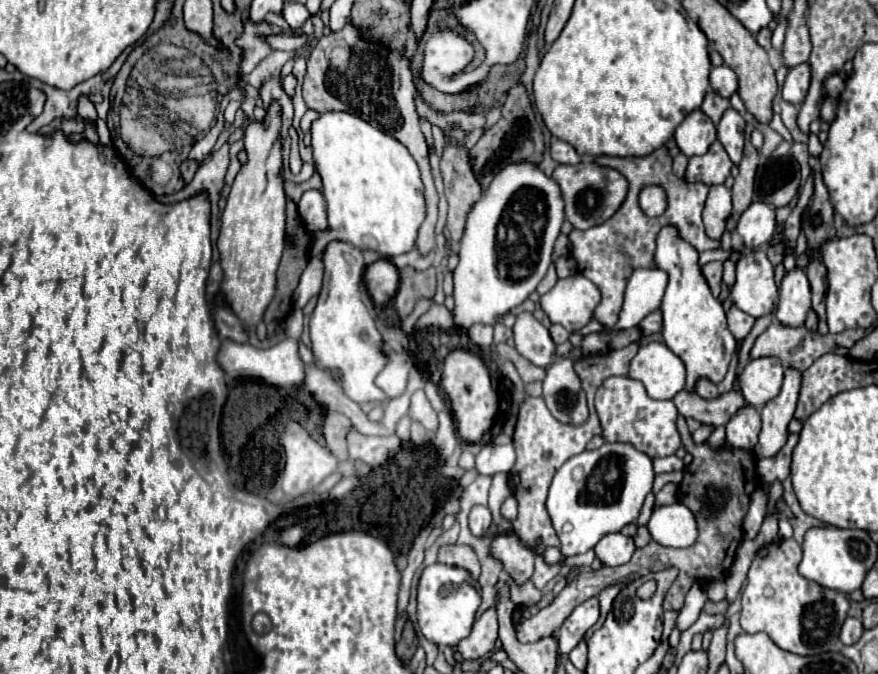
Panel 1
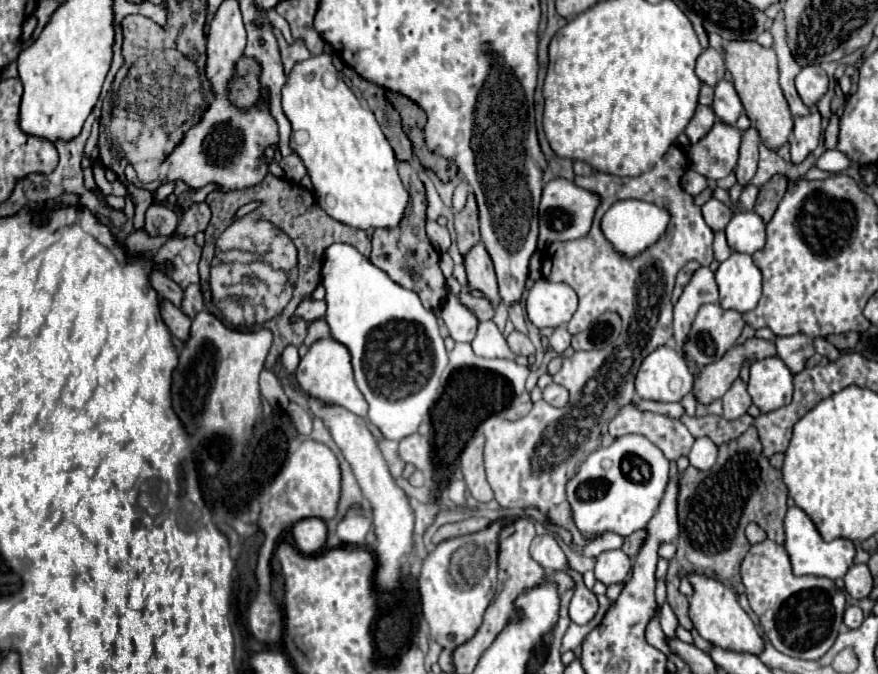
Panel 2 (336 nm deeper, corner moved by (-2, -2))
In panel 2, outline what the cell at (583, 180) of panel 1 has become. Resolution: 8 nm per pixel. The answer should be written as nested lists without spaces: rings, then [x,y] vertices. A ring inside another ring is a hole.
[[[555,178],[543,186],[543,198],[539,206],[539,250],[547,248],[551,242],[565,242],[565,240],[575,240],[581,238],[589,232],[589,226],[593,222],[595,210],[597,210],[597,194],[591,190],[585,190],[577,186],[571,180],[565,178]]]

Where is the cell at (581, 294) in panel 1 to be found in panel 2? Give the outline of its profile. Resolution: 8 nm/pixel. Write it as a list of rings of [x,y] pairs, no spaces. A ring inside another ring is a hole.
[[[537,280],[527,296],[527,316],[537,328],[557,328],[573,318],[577,302],[577,292],[571,286]]]

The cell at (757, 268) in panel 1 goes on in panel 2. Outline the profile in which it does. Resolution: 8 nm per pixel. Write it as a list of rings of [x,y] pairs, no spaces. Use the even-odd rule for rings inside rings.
[[[733,252],[715,272],[721,306],[741,314],[753,310],[761,298],[761,272],[749,254]]]

